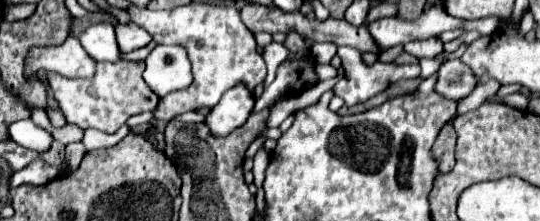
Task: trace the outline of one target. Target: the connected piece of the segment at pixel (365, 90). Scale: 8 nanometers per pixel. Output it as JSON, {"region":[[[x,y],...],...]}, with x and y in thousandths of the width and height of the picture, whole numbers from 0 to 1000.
{"region":[[[628,208],[624,249],[633,271],[637,348],[619,385],[619,430],[633,439],[641,475],[674,466],[685,439],[707,421],[719,385],[737,357],[767,357],[778,348],[778,294],[733,294],[696,276],[693,294],[678,294],[670,240],[646,208]]]}

